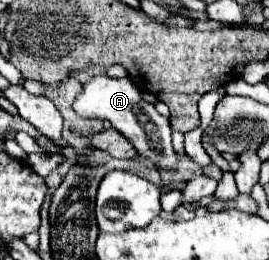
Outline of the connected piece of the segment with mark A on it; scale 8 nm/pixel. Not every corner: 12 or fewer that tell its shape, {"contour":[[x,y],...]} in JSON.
{"contour":[[96,76],[74,110],[108,120],[156,168],[178,170],[168,118],[130,78]]}

